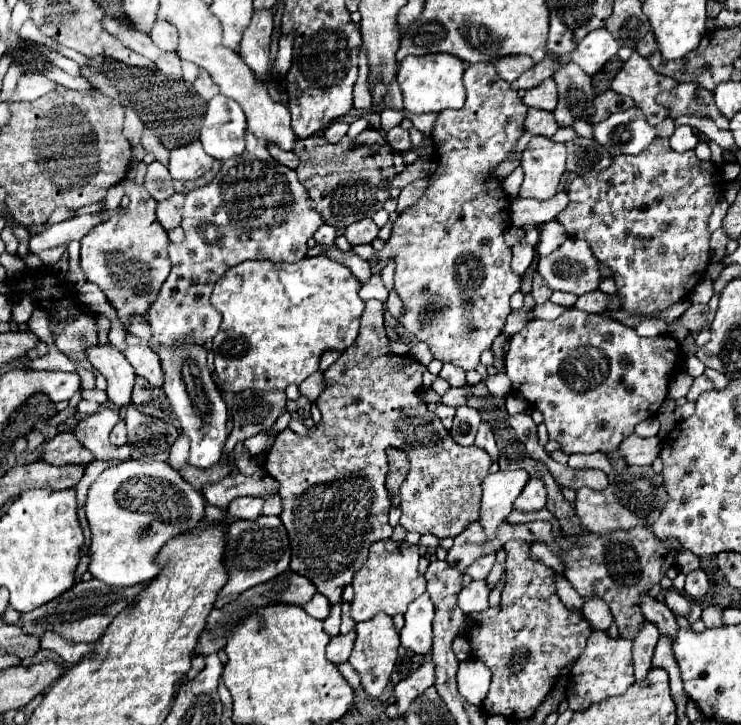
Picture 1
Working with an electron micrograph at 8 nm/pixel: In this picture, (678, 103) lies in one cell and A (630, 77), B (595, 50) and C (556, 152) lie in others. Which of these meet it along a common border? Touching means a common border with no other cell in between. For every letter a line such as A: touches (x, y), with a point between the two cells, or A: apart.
A: touches (661, 103)
B: apart
C: apart

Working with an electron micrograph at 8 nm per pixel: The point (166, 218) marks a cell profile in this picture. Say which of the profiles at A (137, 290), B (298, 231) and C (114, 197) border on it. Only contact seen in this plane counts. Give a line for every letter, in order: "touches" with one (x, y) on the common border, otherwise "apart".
A: touches (157, 219)
B: touches (181, 210)
C: apart

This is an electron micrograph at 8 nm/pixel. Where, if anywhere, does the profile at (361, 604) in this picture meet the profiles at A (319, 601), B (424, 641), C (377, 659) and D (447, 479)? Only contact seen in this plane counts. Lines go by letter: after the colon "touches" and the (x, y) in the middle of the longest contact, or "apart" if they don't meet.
A: apart
B: touches (412, 601)
C: touches (374, 616)
D: touches (367, 556)

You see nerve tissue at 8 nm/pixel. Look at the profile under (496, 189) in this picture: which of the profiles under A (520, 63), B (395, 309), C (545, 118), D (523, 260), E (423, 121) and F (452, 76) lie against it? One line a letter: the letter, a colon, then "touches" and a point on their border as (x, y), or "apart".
A: touches (499, 75)
B: touches (401, 300)
C: touches (524, 119)
D: touches (510, 264)
E: touches (434, 124)
F: touches (465, 93)

